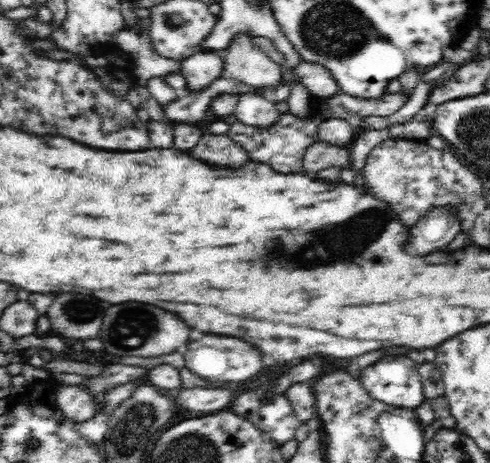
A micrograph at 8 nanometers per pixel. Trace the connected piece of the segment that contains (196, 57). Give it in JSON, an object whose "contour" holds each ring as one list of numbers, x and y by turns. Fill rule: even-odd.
{"contour":[[197,52,189,56,187,60,183,58,179,62,181,74,187,80,187,90,189,92,201,92,215,80,219,80,223,74,223,58,217,52]]}

